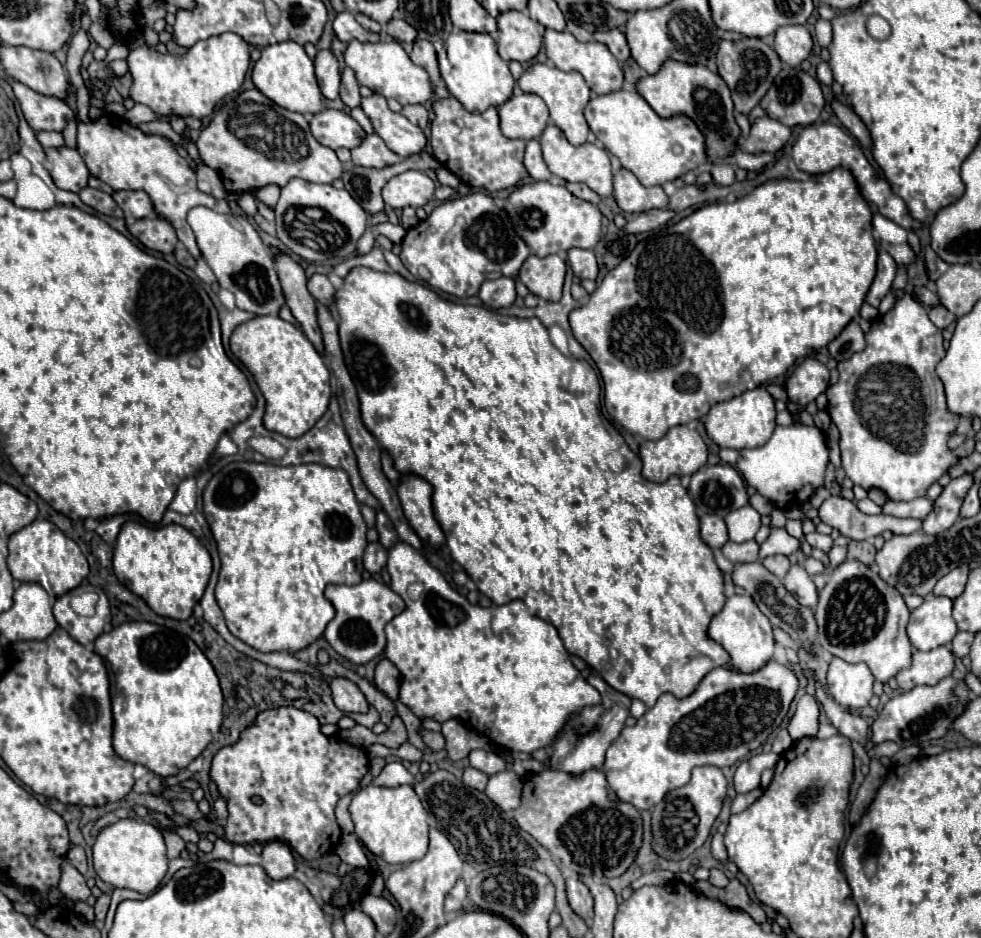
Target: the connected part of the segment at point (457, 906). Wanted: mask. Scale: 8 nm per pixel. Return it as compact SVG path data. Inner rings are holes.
M460 878L460 880L456 882L456 886L448 892L448 896L446 896L446 904L444 904L444 910L446 910L448 914L458 912L458 910L462 910L464 900L466 900L466 884L464 884L464 880Z

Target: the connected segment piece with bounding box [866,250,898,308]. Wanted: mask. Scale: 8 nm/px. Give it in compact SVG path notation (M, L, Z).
M882 250L880 256L878 256L878 272L876 272L876 278L874 278L872 286L870 286L870 292L866 294L866 302L870 306L878 308L880 300L890 292L892 280L896 276L896 270L898 270L898 266L896 266L894 258L888 252Z

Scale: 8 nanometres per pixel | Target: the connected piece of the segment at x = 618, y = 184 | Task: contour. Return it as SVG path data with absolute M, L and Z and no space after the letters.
M624 168L614 174L614 198L620 210L626 214L638 214L668 206L668 196L660 186L646 188L630 170Z

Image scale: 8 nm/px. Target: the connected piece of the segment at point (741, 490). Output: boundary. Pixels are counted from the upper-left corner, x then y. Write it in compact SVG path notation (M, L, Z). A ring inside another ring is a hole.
M730 464L704 466L700 472L694 472L688 494L696 504L698 516L728 516L728 512L748 506L746 484Z

